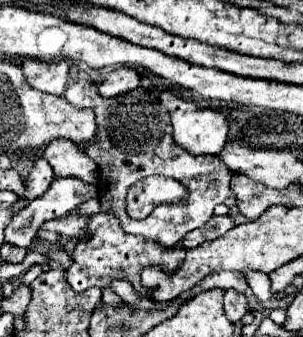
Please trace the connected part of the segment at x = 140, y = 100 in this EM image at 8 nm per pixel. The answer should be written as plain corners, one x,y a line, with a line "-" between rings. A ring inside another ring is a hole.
75,81
75,83
67,85
65,99
69,103
77,105
77,107
91,107
95,111
95,121
97,121
97,129
99,129
99,141
91,141
91,149
87,149
85,153
101,169
99,183
97,183
101,209
105,213
115,213
121,219
121,225
123,225
123,229
127,233
141,235
141,237
147,237
147,239
157,239
165,247
173,247
189,231
205,225
213,217
215,205
223,203
229,209
235,205
235,195
233,195
233,191
229,187
233,171
227,169
223,165
223,161
219,161
217,155
215,157
211,157
211,155
191,155
181,145
175,145
175,141
171,137
171,117
169,117
167,109
163,109
163,105
159,103
159,93
157,91
149,91
145,87
135,87
131,93
123,93
123,97
101,97
95,81
-
154,175
164,175
181,181
187,187
189,197
185,199
185,203
161,204
142,222
135,221
125,211
125,197
127,197
127,191
129,191
127,187
131,187
133,183
140,179

